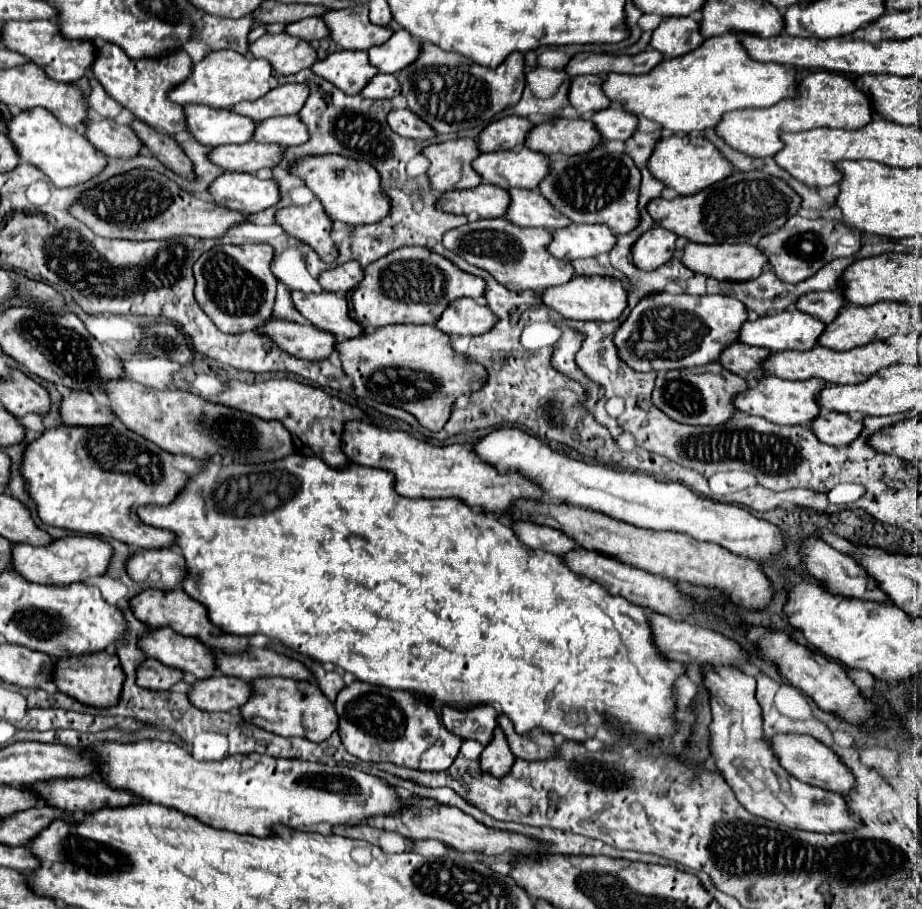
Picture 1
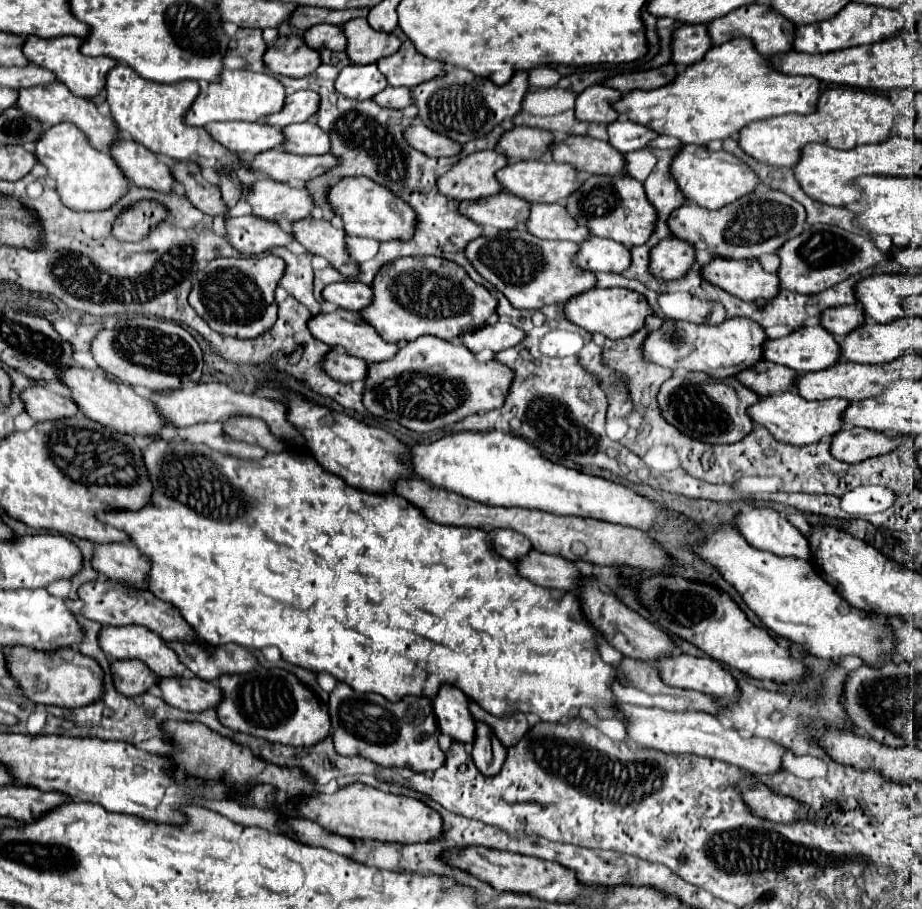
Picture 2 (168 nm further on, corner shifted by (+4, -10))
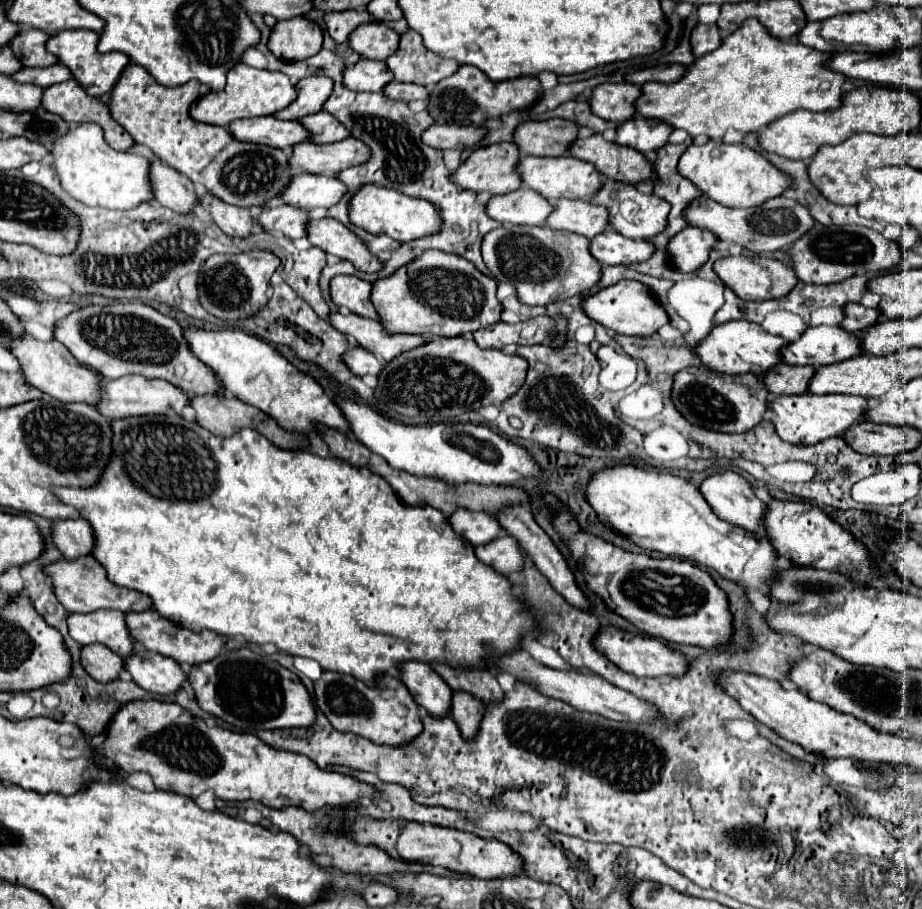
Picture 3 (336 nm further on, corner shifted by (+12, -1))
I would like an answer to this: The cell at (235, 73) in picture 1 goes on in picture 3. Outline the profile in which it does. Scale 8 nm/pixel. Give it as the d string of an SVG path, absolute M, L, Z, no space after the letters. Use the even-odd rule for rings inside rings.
M239 64L227 72L225 90L209 92L207 96L199 98L199 102L191 106L191 118L195 118L197 122L205 122L205 124L229 126L233 120L241 120L241 118L271 116L287 108L291 102L295 102L295 98L297 98L297 90L295 90L295 84L291 84L289 76L281 72L259 70L247 64Z

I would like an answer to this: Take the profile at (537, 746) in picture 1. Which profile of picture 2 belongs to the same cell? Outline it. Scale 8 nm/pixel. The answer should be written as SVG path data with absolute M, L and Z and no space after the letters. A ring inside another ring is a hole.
M469 703L469 709L471 709L471 713L477 717L477 721L483 721L483 723L487 723L491 729L493 729L493 733L497 735L497 739L509 749L509 747L513 747L513 745L517 745L521 739L523 739L523 735L529 731L529 723L527 723L527 717L523 715L523 713L515 713L515 715L511 715L511 717L505 717L505 719L501 719L501 717L495 717L495 715L491 715L489 711L483 711L477 703Z

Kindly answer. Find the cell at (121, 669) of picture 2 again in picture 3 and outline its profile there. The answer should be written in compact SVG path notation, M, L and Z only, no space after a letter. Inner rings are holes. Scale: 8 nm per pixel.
M81 646L81 666L97 682L111 682L123 670L123 660L107 646Z

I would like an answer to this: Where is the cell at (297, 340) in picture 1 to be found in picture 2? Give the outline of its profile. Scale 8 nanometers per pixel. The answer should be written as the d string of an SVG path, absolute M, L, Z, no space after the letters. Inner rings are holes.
M333 349L323 357L323 371L331 373L333 379L339 383L353 383L353 381L365 379L367 363L359 357L341 355Z

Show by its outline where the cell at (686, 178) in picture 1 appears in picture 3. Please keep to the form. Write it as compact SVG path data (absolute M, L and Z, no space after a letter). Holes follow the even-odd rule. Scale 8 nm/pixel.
M711 140L709 144L691 144L679 158L679 174L691 180L707 198L731 206L751 208L761 206L765 200L781 196L791 188L791 176L775 168L763 154L747 148L745 144L725 144Z

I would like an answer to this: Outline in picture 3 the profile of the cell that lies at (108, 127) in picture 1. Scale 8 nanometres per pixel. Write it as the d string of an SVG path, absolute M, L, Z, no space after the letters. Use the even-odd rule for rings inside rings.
M157 160L151 162L149 174L151 174L155 200L161 206L171 208L177 214L191 214L195 210L195 206L199 204L199 194L189 178L177 174L177 170L171 170L169 166Z

